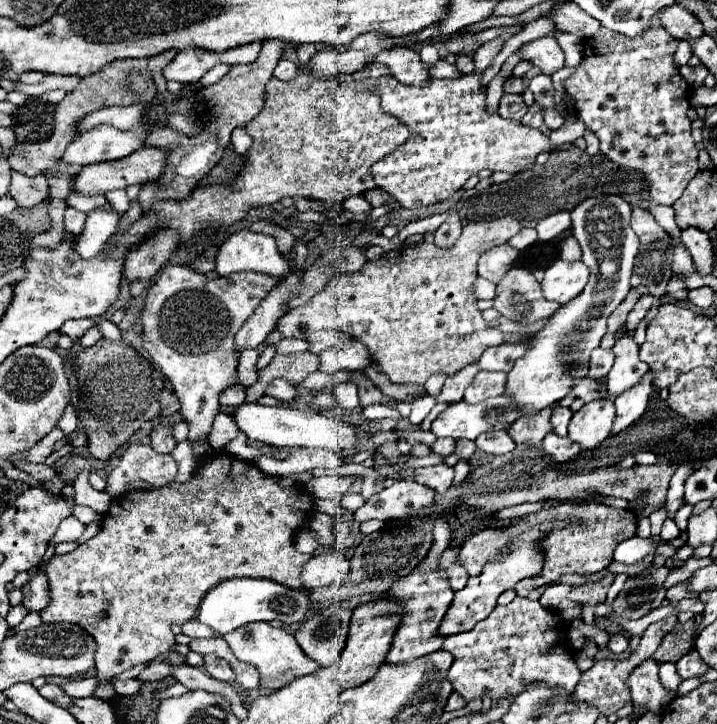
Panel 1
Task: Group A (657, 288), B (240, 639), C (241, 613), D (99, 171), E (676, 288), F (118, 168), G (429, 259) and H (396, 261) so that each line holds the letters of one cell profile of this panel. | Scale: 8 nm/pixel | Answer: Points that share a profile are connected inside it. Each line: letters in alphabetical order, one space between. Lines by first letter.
A
B
C
D F
E
G H

